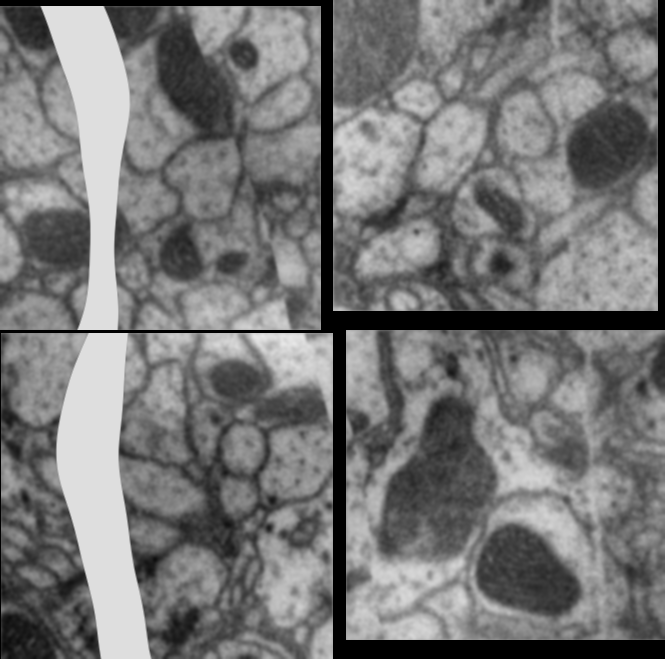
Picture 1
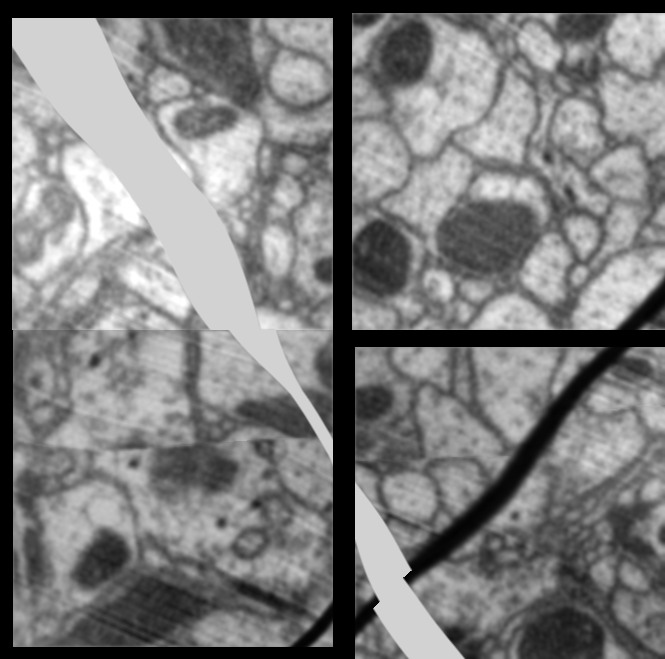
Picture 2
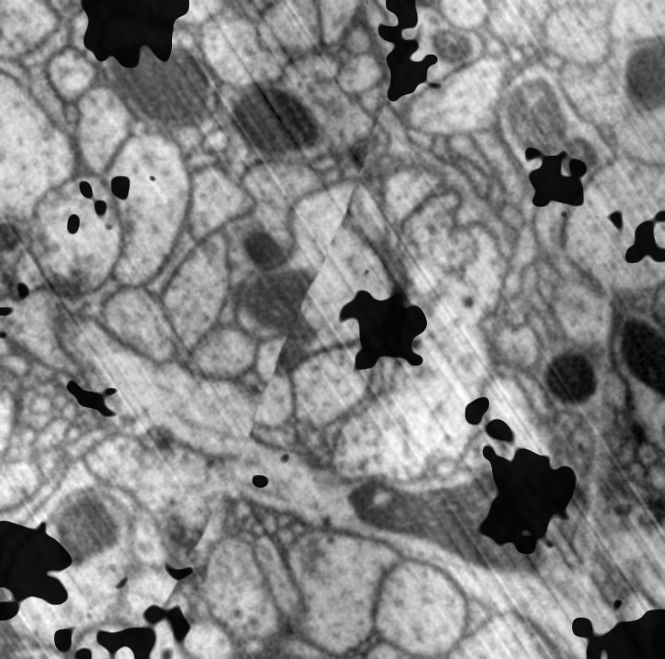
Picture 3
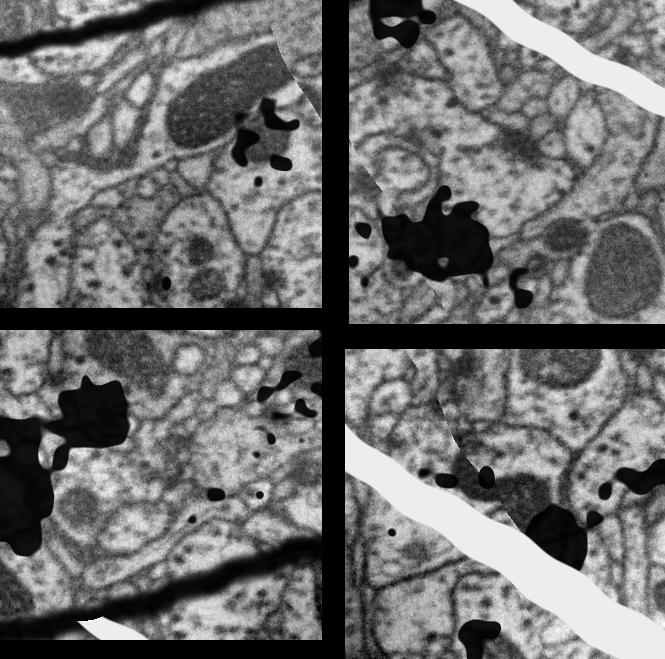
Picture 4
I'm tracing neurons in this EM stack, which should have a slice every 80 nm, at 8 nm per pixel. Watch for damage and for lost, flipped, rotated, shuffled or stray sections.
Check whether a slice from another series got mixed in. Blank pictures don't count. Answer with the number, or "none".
4

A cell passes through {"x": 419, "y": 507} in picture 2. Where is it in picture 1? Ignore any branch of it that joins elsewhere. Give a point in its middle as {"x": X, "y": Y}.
{"x": 240, "y": 450}

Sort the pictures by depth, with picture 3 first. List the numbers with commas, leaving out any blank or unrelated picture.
3, 2, 1

